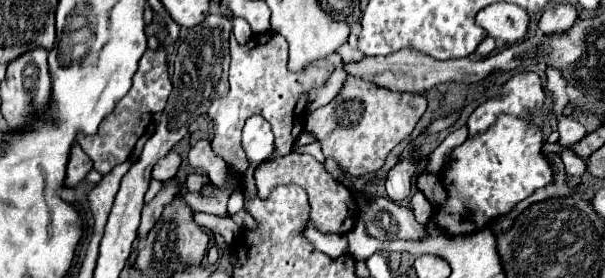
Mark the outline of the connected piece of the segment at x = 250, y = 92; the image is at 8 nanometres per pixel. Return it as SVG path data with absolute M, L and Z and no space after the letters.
M275 31L253 35L245 45L239 45L235 37L231 37L229 41L231 41L231 69L229 69L231 89L225 97L217 99L207 113L215 123L215 131L211 139L215 155L233 163L233 167L243 175L247 169L247 157L241 149L241 129L245 121L251 115L263 115L271 123L275 133L275 145L277 145L275 157L287 155L305 127L305 115L307 115L305 109L307 109L309 91L323 87L331 77L331 73L343 65L343 59L339 53L333 53L309 65L301 73L291 73L287 69L285 37L277 35Z

